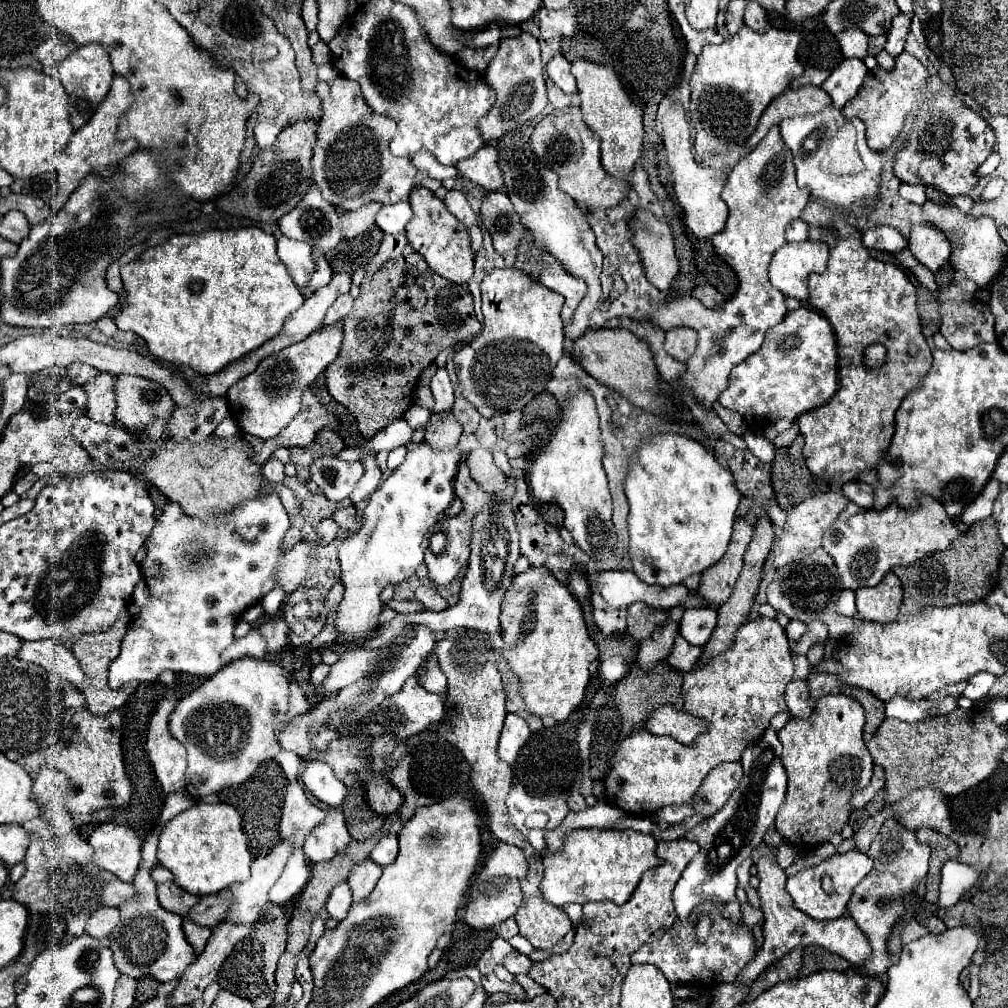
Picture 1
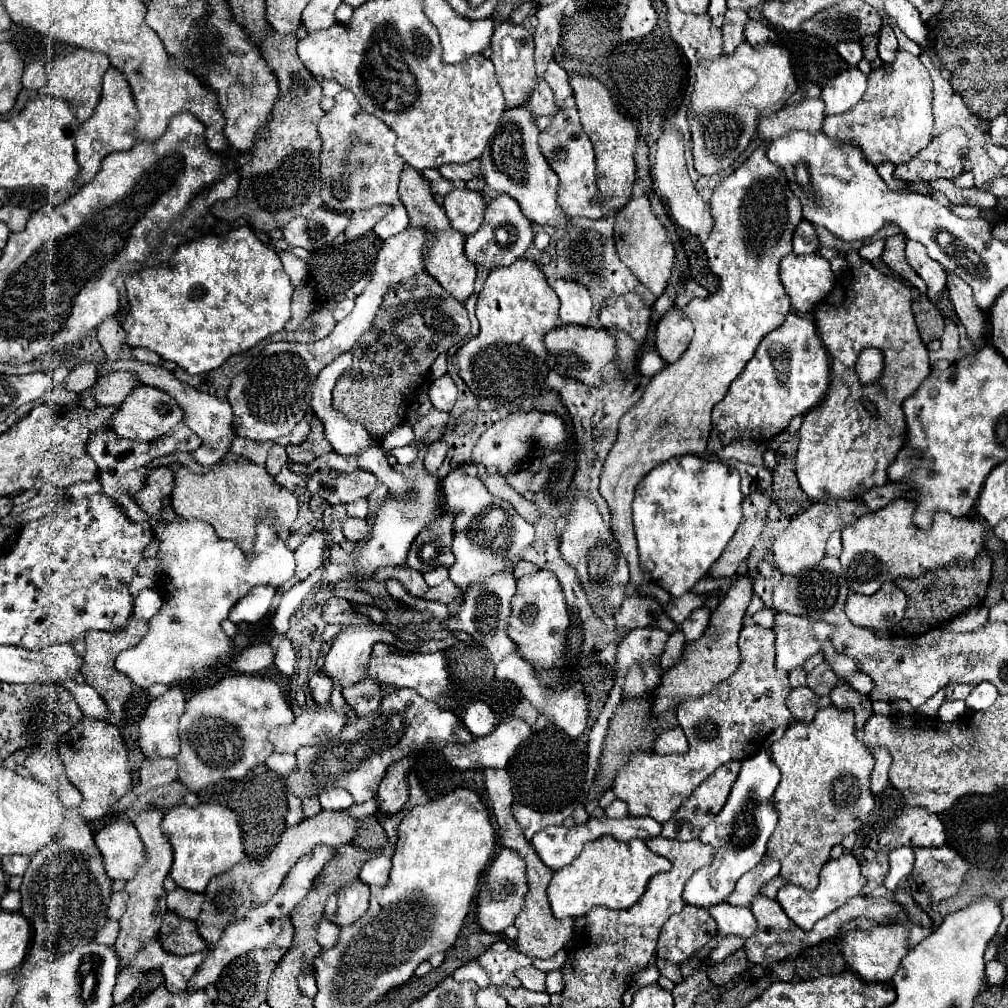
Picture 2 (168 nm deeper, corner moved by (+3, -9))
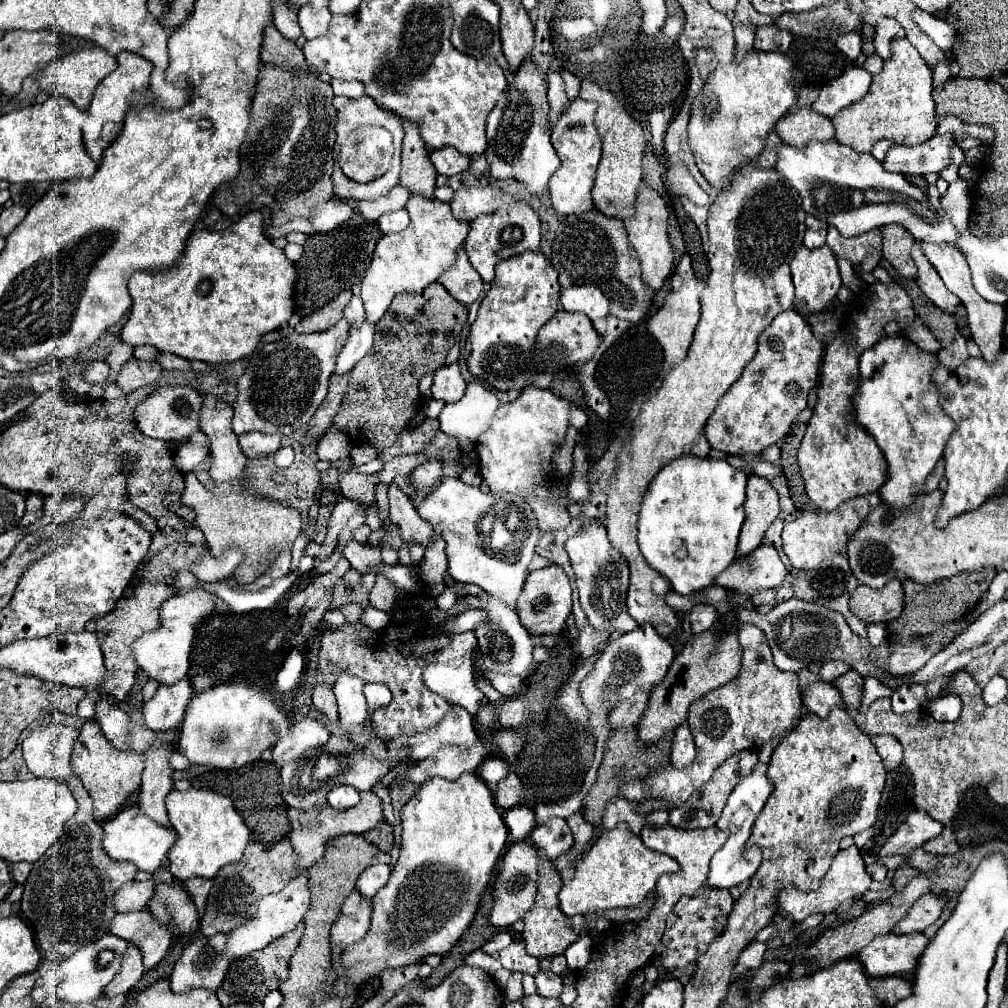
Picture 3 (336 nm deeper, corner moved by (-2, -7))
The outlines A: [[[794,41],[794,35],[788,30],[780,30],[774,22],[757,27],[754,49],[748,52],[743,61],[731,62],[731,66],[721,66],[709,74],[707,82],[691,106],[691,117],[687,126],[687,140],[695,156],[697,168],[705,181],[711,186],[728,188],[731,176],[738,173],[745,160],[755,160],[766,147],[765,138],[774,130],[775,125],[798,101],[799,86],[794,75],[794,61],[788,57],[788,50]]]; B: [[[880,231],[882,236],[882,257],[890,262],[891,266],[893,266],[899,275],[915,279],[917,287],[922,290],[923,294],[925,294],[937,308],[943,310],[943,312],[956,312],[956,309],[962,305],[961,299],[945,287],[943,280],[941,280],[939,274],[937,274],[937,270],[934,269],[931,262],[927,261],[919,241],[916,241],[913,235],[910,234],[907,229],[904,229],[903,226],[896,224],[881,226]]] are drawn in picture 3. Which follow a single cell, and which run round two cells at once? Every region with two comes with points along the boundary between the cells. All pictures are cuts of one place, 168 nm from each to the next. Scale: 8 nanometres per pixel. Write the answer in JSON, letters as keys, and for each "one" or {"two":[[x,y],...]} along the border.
{"A":{"two":[[754,49],[760,52],[782,52],[787,55]]},"B":{"two":[[916,241],[912,245],[910,253],[916,265],[915,278]]}}

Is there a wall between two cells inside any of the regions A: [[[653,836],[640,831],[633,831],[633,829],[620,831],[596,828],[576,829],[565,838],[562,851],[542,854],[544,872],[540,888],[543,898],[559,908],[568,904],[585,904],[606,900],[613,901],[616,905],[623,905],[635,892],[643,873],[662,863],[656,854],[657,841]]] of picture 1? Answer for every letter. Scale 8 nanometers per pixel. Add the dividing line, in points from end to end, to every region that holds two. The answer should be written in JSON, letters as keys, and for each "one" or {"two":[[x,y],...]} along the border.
{"A":"one"}

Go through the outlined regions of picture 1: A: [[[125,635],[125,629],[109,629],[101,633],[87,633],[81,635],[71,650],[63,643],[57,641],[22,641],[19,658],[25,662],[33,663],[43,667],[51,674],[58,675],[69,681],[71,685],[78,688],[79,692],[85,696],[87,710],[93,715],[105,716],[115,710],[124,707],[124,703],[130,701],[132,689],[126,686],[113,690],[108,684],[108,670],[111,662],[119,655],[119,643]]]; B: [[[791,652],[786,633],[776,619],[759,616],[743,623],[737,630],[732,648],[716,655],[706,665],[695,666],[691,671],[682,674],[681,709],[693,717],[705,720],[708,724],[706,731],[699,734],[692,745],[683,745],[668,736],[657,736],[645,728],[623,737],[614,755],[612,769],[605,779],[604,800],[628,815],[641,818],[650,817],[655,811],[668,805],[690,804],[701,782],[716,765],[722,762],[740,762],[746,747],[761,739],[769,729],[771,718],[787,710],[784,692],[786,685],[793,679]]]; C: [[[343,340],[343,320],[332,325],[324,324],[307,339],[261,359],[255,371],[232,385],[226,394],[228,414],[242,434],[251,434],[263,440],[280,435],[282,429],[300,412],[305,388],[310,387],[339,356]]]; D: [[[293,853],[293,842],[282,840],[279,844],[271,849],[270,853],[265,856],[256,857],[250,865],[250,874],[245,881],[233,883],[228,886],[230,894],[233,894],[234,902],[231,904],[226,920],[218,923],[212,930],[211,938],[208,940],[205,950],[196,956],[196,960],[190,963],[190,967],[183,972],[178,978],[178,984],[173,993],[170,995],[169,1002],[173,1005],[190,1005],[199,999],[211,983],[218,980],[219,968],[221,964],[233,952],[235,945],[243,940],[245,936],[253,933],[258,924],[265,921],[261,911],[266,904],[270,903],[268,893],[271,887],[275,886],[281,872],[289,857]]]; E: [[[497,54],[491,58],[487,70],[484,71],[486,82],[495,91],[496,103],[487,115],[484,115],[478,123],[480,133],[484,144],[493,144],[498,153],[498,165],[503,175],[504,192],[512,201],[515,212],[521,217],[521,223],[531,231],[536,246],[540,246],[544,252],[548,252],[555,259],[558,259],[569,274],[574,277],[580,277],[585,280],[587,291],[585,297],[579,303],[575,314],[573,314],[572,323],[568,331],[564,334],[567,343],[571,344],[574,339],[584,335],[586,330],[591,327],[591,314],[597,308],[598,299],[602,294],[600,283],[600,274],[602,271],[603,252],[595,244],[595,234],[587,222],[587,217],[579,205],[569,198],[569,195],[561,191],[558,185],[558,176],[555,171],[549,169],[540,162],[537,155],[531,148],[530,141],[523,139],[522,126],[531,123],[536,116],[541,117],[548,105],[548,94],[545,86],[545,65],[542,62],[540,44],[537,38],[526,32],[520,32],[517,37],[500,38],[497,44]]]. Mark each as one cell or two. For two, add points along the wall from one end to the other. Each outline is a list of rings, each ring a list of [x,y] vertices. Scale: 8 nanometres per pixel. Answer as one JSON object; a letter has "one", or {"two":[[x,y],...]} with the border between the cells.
{"A":{"two":[[71,650],[80,663],[81,670],[87,679],[78,688]]},"B":"one","C":"one","D":{"two":[[262,915],[256,921],[249,923],[225,921]]},"E":{"two":[[520,127],[507,131],[491,143]]}}

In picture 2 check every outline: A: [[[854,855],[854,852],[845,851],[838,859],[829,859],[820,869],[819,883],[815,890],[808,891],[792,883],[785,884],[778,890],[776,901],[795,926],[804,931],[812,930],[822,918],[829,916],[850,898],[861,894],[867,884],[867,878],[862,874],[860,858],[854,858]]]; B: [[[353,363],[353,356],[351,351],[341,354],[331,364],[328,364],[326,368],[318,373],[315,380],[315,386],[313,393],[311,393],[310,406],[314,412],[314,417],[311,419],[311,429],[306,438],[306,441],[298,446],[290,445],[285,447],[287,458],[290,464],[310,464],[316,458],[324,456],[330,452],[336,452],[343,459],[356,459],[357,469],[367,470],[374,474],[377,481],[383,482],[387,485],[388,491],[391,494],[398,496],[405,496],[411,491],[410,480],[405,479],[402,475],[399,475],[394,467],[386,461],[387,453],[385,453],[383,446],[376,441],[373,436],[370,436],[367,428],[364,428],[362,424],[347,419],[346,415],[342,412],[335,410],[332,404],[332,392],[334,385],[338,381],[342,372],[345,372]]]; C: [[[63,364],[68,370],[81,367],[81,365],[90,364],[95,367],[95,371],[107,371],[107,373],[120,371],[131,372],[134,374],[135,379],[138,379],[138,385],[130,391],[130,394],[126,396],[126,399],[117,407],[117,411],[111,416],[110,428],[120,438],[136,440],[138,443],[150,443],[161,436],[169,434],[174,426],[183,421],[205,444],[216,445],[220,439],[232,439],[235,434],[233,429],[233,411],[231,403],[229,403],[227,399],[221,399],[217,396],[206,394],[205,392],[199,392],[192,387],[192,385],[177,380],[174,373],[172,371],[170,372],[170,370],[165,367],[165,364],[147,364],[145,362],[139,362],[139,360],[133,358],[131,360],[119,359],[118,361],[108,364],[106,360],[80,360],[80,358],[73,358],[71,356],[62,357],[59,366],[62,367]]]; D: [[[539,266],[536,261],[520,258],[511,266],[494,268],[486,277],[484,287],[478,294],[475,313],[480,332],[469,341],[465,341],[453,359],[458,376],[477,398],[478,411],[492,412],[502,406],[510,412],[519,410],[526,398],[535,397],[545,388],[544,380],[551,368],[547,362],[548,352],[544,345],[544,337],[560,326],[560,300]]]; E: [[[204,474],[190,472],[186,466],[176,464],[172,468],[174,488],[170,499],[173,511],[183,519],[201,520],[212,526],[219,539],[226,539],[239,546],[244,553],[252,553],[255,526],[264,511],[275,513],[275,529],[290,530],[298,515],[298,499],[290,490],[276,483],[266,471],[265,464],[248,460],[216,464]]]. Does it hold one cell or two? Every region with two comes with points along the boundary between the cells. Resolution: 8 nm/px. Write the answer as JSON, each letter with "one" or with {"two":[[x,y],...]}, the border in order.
{"A":"one","B":{"two":[[314,416],[321,424],[323,436],[333,450]]},"C":{"two":[[138,383],[162,389],[181,410],[183,420]]},"D":"one","E":"one"}

